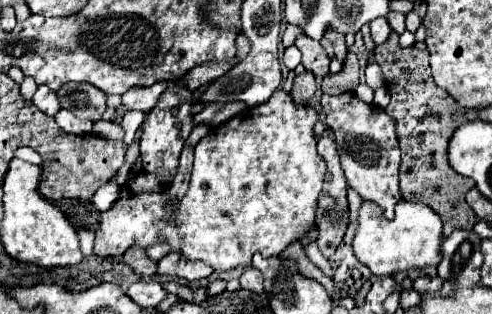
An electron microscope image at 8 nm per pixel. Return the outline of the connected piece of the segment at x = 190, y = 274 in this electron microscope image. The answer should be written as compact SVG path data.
M169 253L167 257L163 257L159 261L157 273L165 275L165 277L181 277L187 281L195 281L195 279L209 277L213 273L213 269L209 265L199 265L197 261L185 259L185 257L181 257L181 253Z

